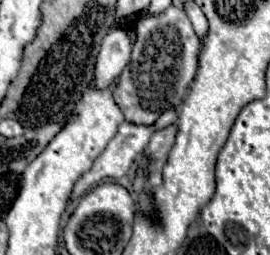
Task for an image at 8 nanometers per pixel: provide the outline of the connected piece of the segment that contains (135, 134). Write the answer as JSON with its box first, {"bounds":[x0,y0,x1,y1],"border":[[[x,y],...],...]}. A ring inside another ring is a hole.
{"bounds":[71,111,177,201],"border":[[[165,111],[165,115],[161,115],[161,119],[157,119],[157,123],[153,127],[137,127],[131,123],[121,123],[117,135],[109,141],[107,149],[99,155],[99,159],[93,163],[93,167],[83,173],[79,177],[79,181],[73,187],[71,193],[71,201],[79,199],[83,193],[89,191],[89,187],[93,187],[95,183],[103,181],[103,179],[119,179],[123,177],[129,167],[133,165],[135,157],[139,153],[143,153],[143,149],[149,143],[149,137],[153,131],[173,123],[177,117],[173,111]]]}

